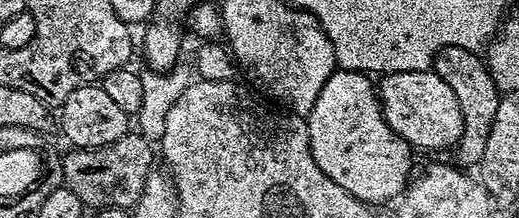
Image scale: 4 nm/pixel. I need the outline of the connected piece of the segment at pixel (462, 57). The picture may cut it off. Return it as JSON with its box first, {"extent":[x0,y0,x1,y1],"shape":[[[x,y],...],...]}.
{"extent":[430,46,501,169],"shape":[[[443,46],[434,56],[430,69],[436,73],[453,89],[462,109],[464,123],[463,135],[456,144],[453,153],[456,165],[462,169],[477,168],[485,155],[486,141],[489,140],[489,129],[496,119],[497,109],[501,100],[499,87],[489,74],[487,64],[476,55],[473,48],[464,46]]]}

